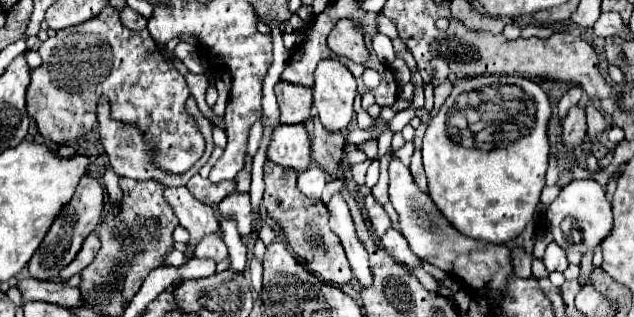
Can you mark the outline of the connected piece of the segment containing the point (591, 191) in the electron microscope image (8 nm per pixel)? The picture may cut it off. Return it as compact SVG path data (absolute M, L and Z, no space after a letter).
M594 178L572 180L566 184L546 212L546 228L552 232L556 244L560 244L564 250L594 250L612 230L612 210L604 188Z

